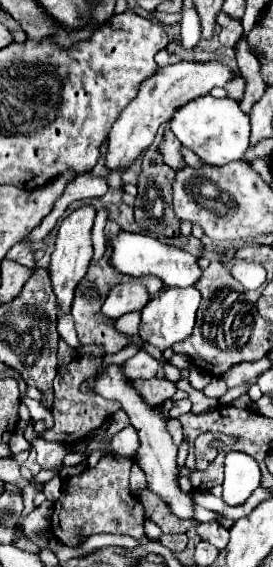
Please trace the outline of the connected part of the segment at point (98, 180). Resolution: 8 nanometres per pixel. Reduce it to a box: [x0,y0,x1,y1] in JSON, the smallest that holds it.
[24,143,110,245]

